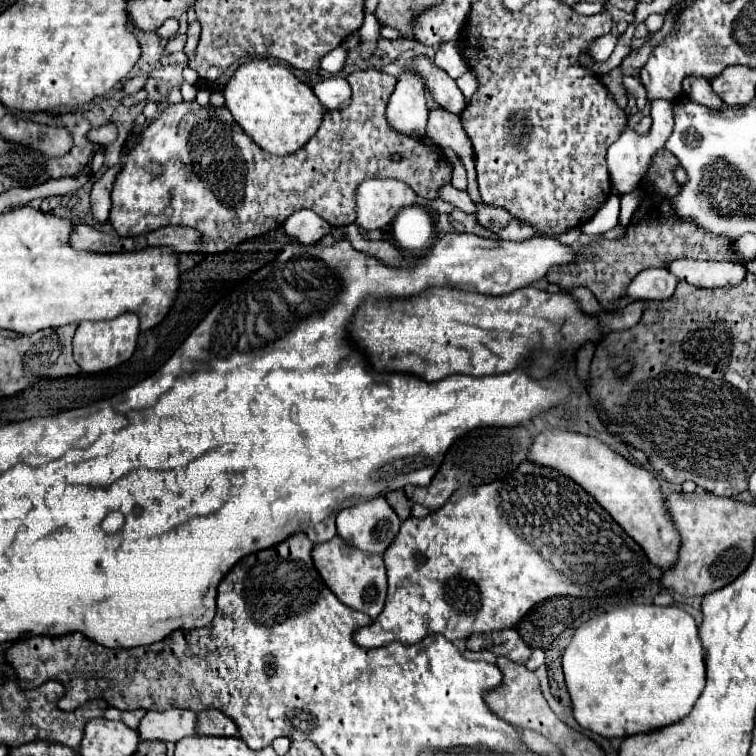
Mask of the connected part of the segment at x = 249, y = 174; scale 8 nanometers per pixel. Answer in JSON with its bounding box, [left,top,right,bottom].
[110,69,452,253]

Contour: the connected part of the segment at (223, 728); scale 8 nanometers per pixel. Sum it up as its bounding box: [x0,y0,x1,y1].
[196,709,238,737]

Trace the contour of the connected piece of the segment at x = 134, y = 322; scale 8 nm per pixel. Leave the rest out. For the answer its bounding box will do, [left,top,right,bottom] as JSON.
[74,313,138,373]

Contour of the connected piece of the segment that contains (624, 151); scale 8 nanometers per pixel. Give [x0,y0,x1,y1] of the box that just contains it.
[608,101,672,193]

